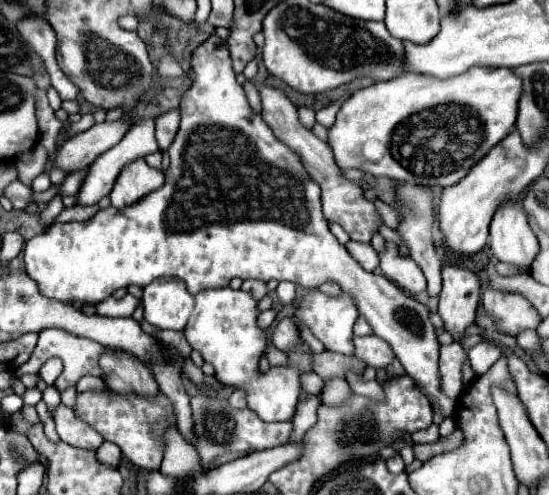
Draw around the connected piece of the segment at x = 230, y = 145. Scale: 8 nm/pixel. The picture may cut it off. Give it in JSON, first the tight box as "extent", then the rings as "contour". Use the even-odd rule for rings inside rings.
{"extent":[25,34,457,418],"contour":[[[211,34],[193,50],[191,68],[195,80],[181,96],[181,128],[169,148],[171,166],[165,172],[165,186],[135,206],[127,206],[123,210],[109,206],[99,210],[89,222],[53,224],[43,234],[31,238],[25,244],[25,268],[39,284],[41,294],[61,302],[97,304],[119,288],[145,288],[153,280],[165,276],[181,278],[191,294],[205,288],[229,286],[231,278],[257,278],[263,282],[289,280],[309,290],[319,288],[325,282],[335,282],[353,298],[359,314],[371,324],[373,334],[393,348],[405,372],[421,386],[423,394],[433,402],[439,414],[443,418],[451,418],[455,414],[457,400],[445,398],[441,392],[441,374],[437,368],[439,342],[435,326],[429,320],[429,308],[413,296],[405,298],[403,290],[385,276],[363,270],[351,258],[347,248],[341,246],[329,232],[329,222],[325,222],[321,212],[319,184],[309,178],[299,156],[273,136],[273,130],[267,122],[263,122],[261,114],[251,110],[243,86],[235,80],[227,44],[217,34]]]}

